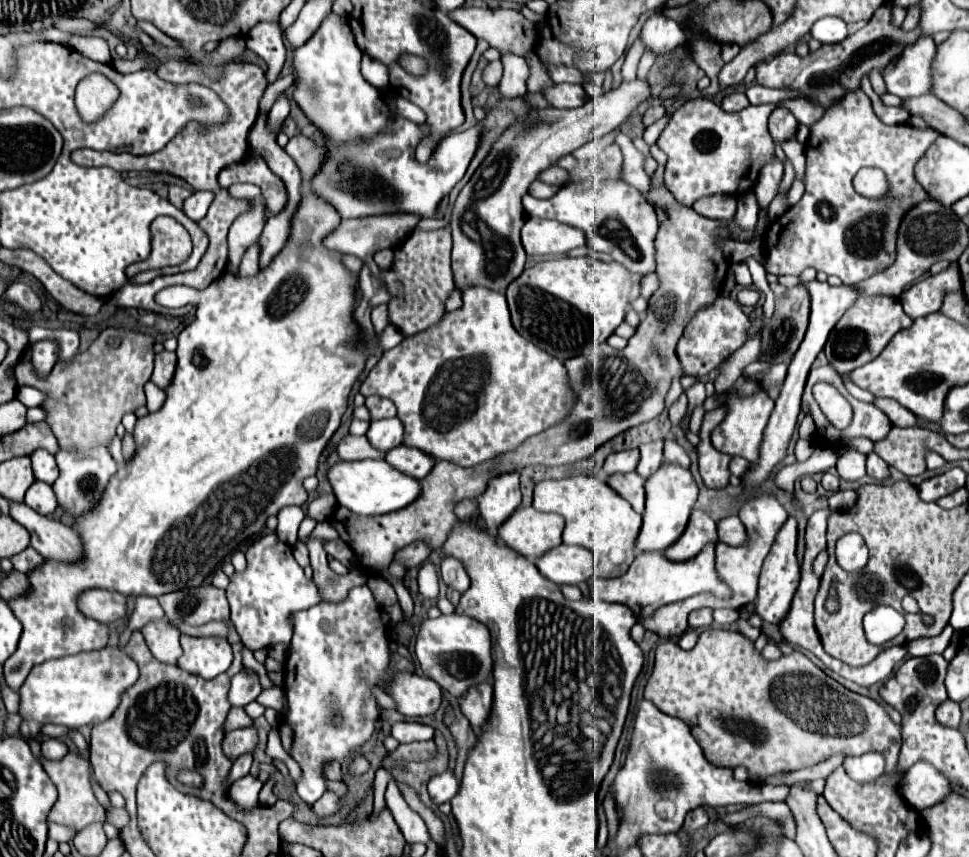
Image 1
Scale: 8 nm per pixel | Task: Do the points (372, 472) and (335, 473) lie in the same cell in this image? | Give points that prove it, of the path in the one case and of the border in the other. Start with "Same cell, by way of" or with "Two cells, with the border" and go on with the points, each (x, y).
Same cell, by way of (363, 473)

